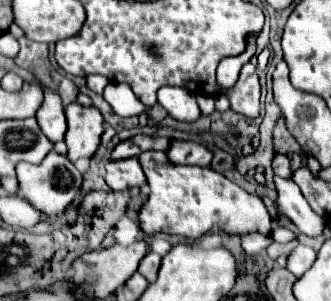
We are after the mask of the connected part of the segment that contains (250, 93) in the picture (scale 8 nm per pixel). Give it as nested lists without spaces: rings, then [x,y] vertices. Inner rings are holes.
[[[245,64],[237,84],[227,90],[231,100],[231,110],[245,116],[259,116],[259,76],[253,64]]]

